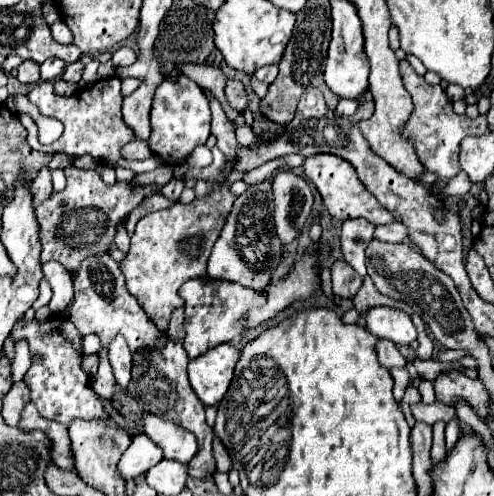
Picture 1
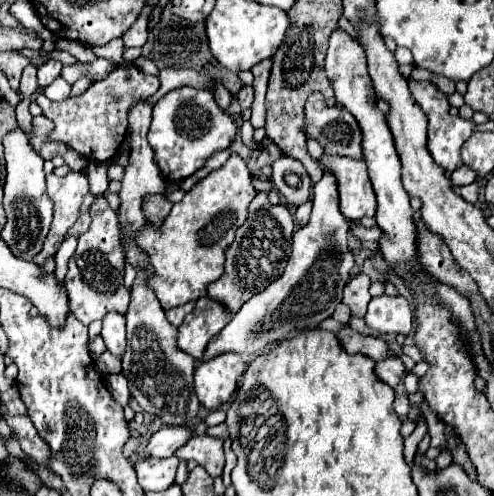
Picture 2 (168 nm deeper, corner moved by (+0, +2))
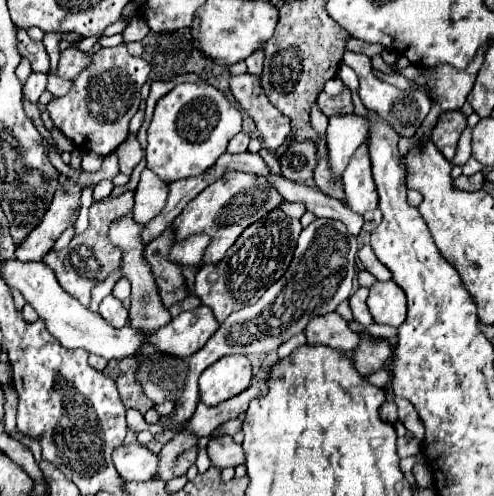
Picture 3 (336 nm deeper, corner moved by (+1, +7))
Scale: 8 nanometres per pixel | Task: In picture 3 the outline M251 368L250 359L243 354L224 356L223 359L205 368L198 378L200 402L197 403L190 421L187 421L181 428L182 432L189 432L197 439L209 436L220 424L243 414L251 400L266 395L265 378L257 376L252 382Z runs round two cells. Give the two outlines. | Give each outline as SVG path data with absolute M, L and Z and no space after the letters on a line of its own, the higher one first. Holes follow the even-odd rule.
M247 355L224 356L205 368L198 378L200 402L217 405L234 398L252 382L252 366Z
M257 376L257 378L253 378L253 382L250 382L247 389L234 396L234 398L217 405L206 405L199 402L195 407L194 414L191 415L190 421L187 421L181 430L182 432L189 432L197 439L202 436L209 436L220 424L243 414L251 400L266 395L266 390L265 378Z

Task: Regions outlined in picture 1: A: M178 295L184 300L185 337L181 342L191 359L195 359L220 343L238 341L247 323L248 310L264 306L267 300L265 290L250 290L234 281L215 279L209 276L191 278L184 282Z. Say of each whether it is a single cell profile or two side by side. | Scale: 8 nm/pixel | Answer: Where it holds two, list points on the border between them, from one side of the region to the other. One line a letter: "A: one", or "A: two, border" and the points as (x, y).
A: one

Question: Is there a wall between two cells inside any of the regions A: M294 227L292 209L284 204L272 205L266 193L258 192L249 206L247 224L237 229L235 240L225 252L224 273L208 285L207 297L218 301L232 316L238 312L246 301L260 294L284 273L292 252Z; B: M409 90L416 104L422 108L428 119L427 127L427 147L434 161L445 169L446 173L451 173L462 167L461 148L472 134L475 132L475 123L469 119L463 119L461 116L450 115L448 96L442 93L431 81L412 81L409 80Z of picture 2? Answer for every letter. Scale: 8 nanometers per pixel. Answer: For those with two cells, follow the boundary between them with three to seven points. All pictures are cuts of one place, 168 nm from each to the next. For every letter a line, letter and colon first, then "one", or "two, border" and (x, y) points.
A: one
B: one

